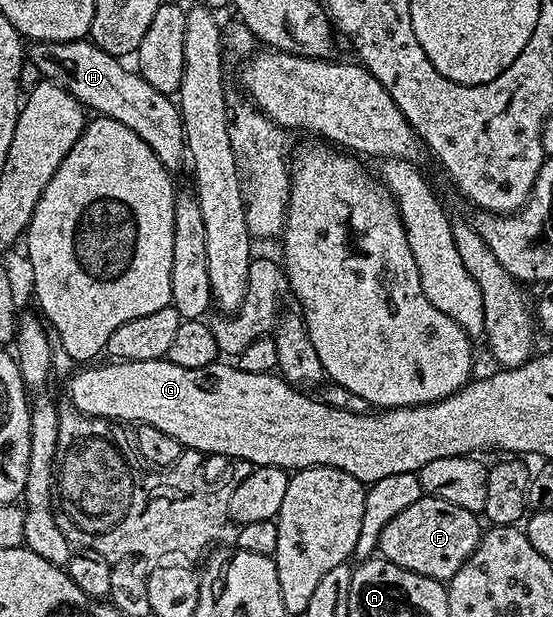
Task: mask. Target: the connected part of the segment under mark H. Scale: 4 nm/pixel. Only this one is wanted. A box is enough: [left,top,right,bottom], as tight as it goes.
[26,40,186,172]

